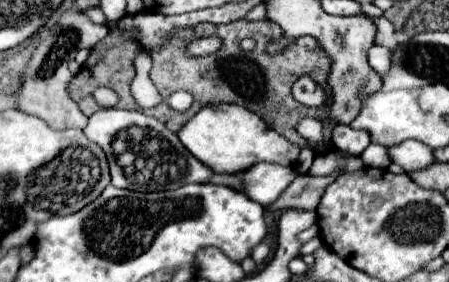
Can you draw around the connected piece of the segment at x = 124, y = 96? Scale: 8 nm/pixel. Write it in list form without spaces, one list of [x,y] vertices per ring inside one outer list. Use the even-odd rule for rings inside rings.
[[[109,23],[109,35],[93,47],[89,59],[85,61],[85,65],[81,67],[81,71],[75,75],[75,79],[69,83],[69,95],[71,95],[71,99],[79,105],[79,109],[87,117],[101,109],[101,105],[97,105],[97,101],[93,99],[93,91],[97,87],[109,87],[109,89],[113,89],[119,95],[119,103],[117,103],[119,109],[135,109],[135,107],[139,109],[139,105],[135,103],[135,99],[129,95],[129,85],[131,85],[133,77],[135,77],[133,59],[135,59],[135,55],[137,55],[139,49],[141,49],[141,45],[131,35],[127,35],[125,31],[119,31],[115,23]]]

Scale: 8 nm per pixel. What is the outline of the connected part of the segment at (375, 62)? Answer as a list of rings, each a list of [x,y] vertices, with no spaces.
[[[375,45],[369,49],[369,65],[383,77],[383,75],[387,75],[387,71],[391,67],[391,55],[393,55],[391,49]]]

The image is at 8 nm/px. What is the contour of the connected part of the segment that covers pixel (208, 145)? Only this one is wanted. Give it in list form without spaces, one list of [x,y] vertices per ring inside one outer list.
[[[209,105],[199,111],[193,119],[185,123],[179,131],[181,143],[191,151],[191,155],[203,161],[213,173],[243,173],[255,163],[267,161],[277,165],[295,165],[299,157],[299,147],[289,143],[277,131],[267,127],[259,115],[241,105]]]

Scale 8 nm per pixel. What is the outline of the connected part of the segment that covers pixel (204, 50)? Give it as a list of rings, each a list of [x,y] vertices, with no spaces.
[[[207,37],[207,39],[197,39],[187,47],[187,55],[199,57],[199,55],[209,55],[215,53],[221,47],[221,39],[217,37]]]

